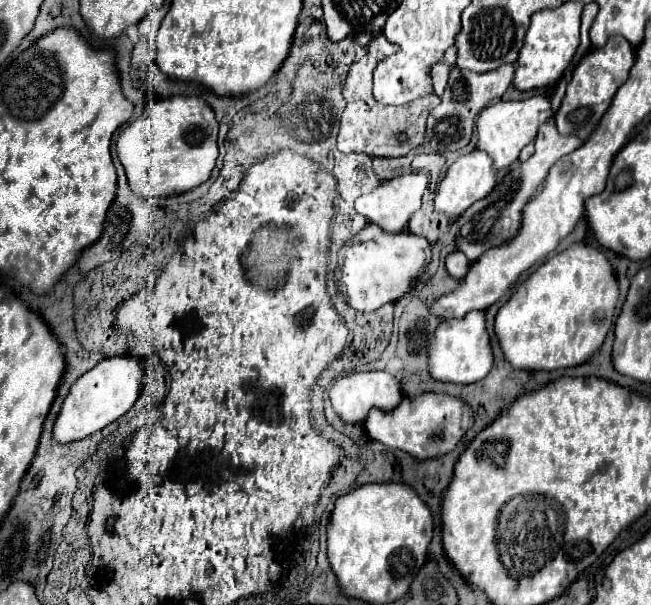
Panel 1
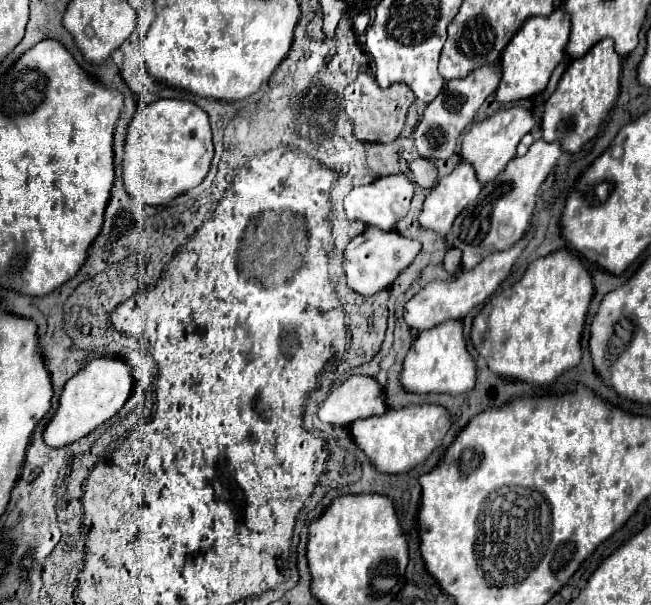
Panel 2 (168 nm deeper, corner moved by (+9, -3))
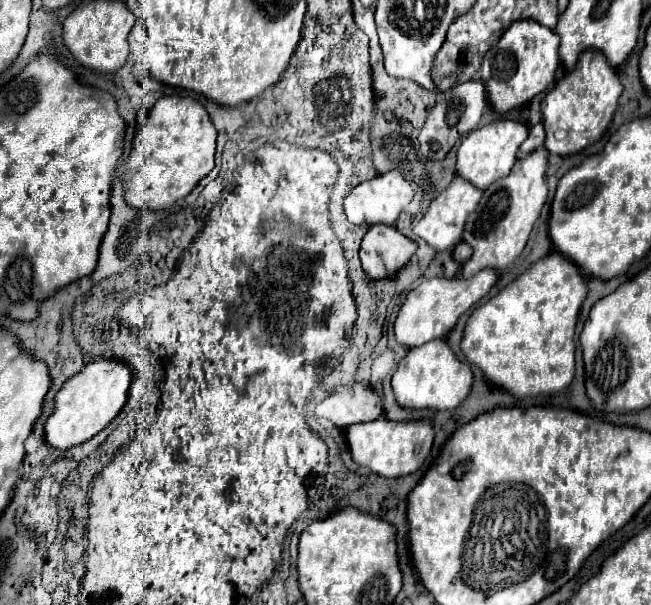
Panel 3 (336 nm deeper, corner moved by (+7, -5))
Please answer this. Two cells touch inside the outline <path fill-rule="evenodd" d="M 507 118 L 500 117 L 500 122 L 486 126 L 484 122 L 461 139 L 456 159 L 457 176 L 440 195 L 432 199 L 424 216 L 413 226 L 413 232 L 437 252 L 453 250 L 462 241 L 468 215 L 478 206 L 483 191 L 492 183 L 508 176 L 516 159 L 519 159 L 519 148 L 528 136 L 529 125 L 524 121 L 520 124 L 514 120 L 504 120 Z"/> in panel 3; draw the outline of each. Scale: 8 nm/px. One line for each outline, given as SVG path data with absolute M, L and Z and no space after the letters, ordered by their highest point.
M500 117L500 122L480 124L477 129L472 130L463 139L457 150L456 174L481 191L487 190L492 183L505 178L510 174L516 159L519 159L519 148L526 140L529 133L529 125L526 122L514 122L504 120L508 117Z
M455 176L450 185L432 199L424 216L413 226L413 232L437 252L453 250L462 241L468 215L478 206L482 194L483 191L470 184L468 180L464 180L464 177Z

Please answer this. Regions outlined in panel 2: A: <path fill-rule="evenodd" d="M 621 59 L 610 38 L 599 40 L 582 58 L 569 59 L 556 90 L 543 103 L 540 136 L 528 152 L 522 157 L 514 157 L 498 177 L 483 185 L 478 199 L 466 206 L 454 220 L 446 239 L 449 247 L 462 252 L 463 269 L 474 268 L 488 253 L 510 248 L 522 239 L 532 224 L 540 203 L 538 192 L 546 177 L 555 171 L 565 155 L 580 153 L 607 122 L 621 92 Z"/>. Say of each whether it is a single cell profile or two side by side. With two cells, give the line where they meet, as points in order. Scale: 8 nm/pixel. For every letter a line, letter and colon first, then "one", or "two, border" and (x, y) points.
A: two, border (539, 136), (545, 141), (558, 142), (565, 154)

